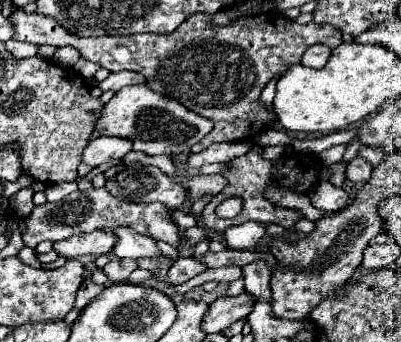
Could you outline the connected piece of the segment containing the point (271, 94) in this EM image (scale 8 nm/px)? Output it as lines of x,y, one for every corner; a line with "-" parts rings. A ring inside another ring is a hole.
274,77
263,89
260,100
263,102
264,106
268,111
273,111
273,98
275,97
276,93
276,84
278,81
278,77

